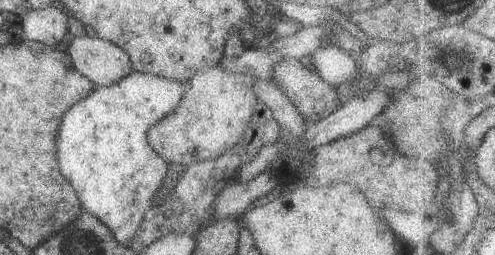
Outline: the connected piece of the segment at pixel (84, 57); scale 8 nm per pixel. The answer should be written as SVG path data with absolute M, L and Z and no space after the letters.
M89 36L72 37L65 53L74 68L84 75L95 87L116 84L128 73L132 65L128 55L110 41Z

